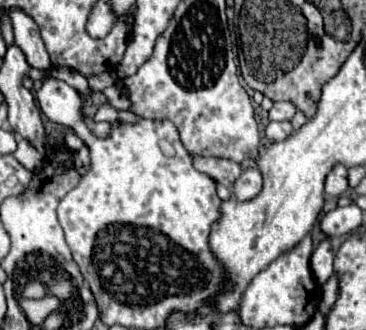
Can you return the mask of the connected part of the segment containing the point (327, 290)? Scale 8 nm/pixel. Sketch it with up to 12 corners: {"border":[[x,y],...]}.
{"border":[[337,277],[325,285],[319,301],[321,313],[329,313],[337,299]]}

